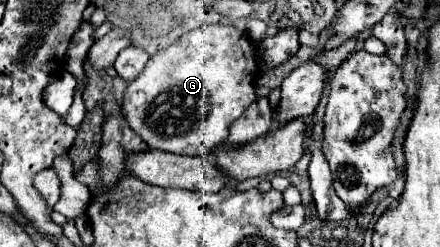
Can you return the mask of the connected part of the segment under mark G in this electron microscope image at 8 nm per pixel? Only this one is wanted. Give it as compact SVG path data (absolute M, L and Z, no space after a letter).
M210 24L182 34L174 44L156 52L142 74L126 88L122 110L128 124L148 142L150 148L184 156L208 156L208 152L228 138L232 122L238 120L256 100L254 80L260 70L256 50L258 48L242 26Z

